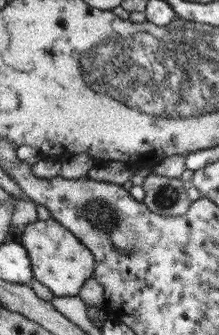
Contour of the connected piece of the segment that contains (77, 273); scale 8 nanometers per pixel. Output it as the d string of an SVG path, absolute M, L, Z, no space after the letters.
M51 217L48 220L37 220L27 224L22 232L20 244L27 250L34 278L48 287L56 297L77 296L85 281L92 277L94 255L64 225Z

